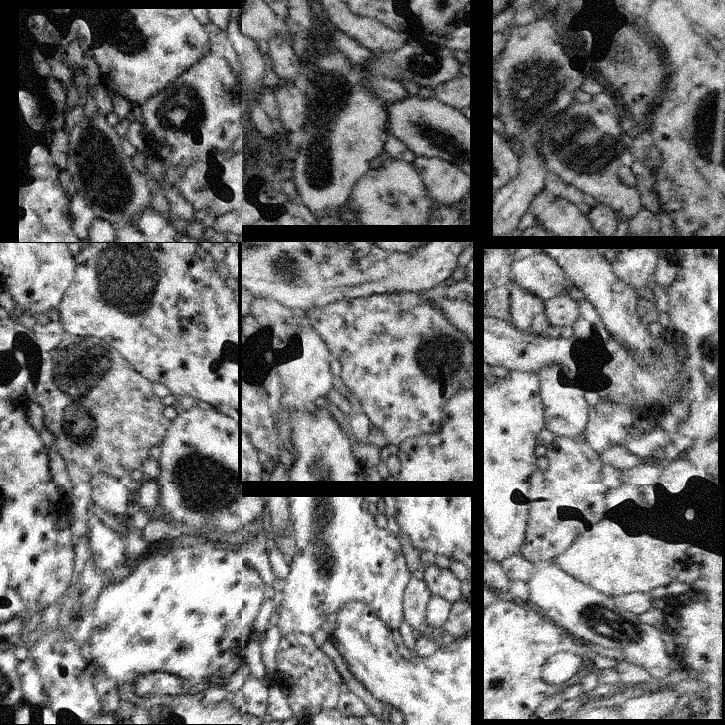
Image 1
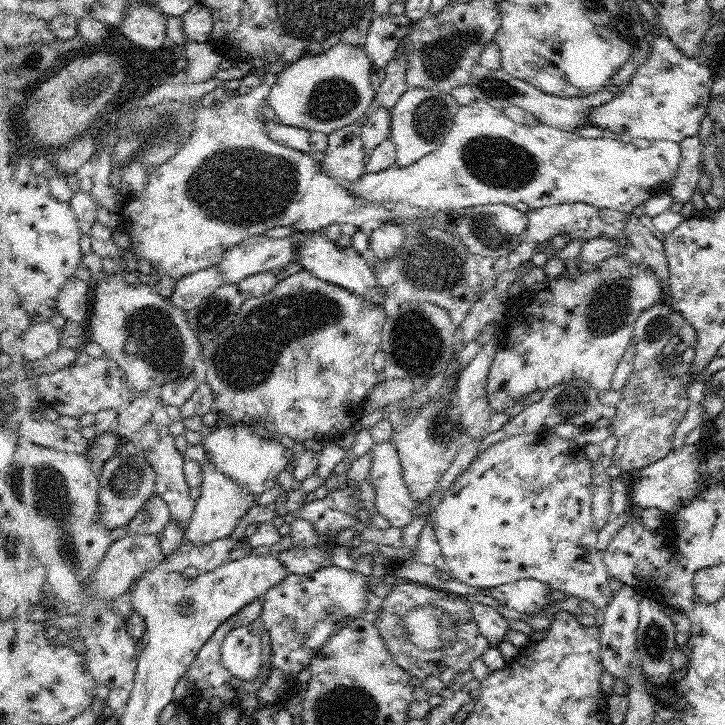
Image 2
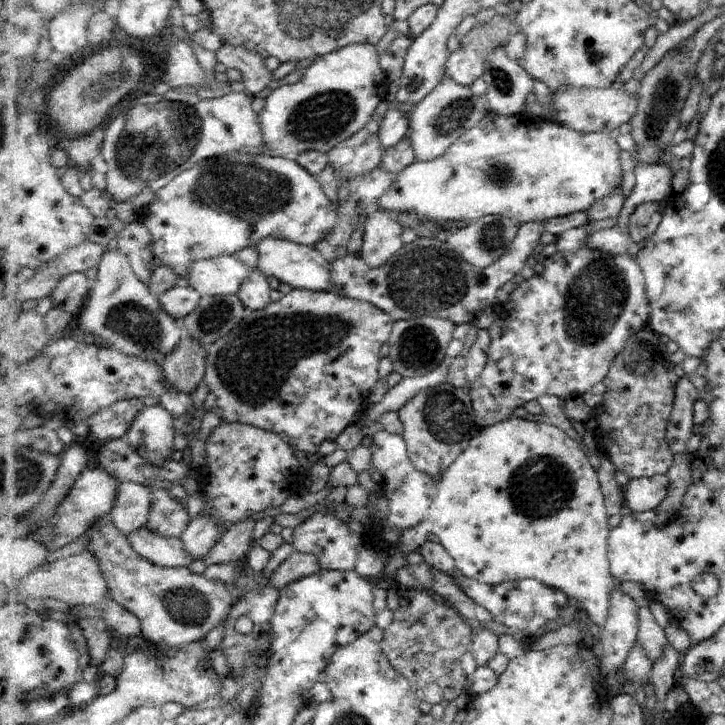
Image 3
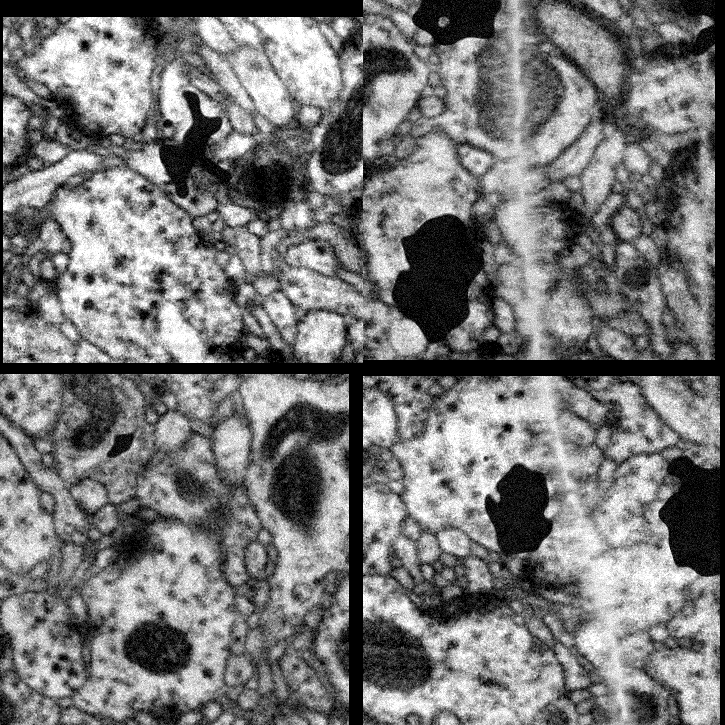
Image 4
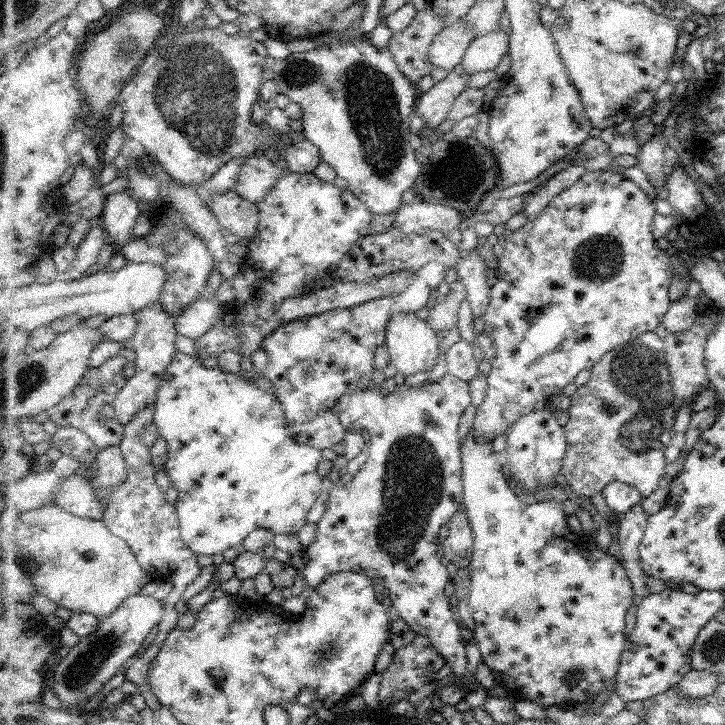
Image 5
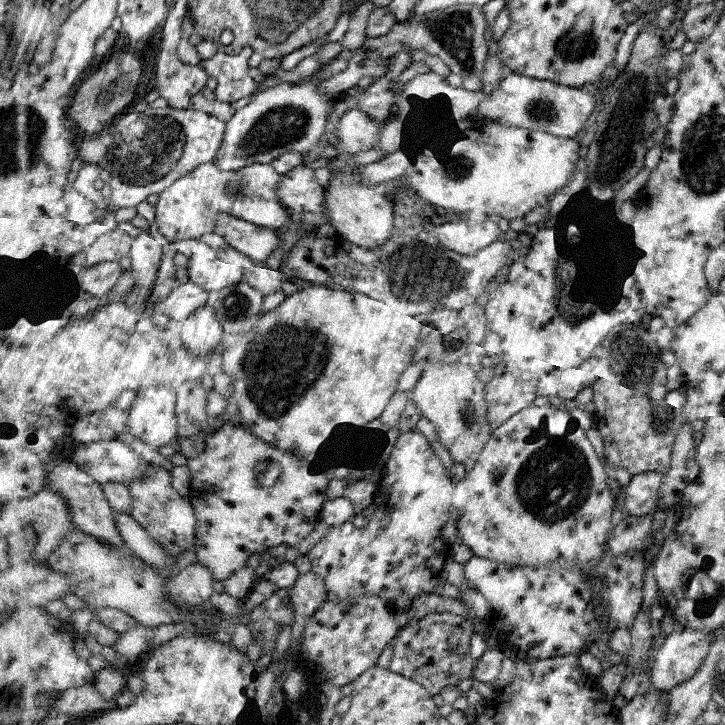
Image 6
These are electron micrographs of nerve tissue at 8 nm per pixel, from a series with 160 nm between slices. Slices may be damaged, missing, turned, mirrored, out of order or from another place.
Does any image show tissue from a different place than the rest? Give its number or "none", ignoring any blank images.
none

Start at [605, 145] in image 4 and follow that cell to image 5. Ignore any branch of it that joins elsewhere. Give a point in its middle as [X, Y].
[120, 213]

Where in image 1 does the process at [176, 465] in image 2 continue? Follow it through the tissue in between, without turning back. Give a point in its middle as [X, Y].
[565, 410]

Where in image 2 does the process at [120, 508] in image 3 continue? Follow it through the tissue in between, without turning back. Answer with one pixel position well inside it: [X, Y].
[155, 518]

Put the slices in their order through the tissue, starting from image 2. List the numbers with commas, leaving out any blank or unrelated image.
2, 3, 6, 1, 5, 4

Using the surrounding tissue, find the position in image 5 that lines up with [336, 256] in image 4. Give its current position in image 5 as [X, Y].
[389, 247]

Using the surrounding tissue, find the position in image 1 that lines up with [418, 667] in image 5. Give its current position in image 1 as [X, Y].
[302, 679]

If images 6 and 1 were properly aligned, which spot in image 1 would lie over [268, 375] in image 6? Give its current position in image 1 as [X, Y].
[455, 358]

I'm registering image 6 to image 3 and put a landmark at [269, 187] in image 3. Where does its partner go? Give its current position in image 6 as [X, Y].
[248, 182]

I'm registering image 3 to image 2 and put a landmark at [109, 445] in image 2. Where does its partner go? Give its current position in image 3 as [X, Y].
[98, 442]

